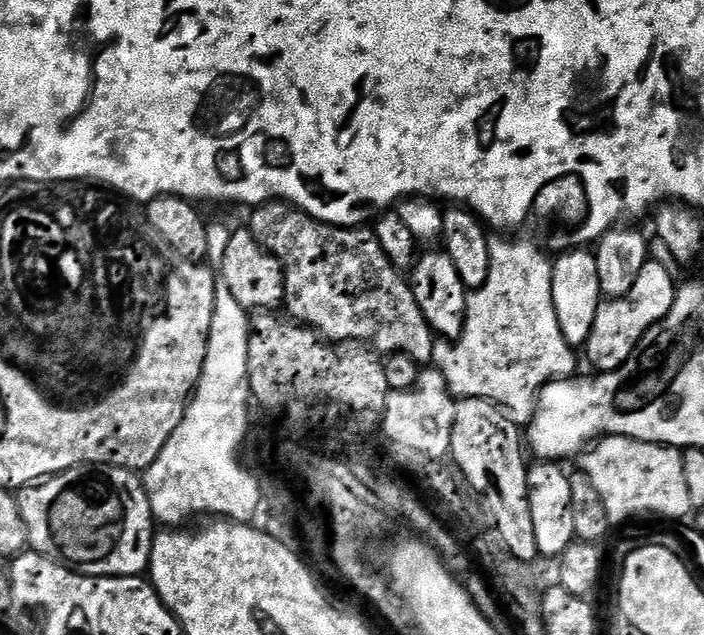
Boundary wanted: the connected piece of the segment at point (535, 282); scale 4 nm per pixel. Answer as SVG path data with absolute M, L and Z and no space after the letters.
M490 239L490 278L468 297L466 326L453 342L437 339L431 363L445 376L448 391L461 400L489 400L503 408L517 425L527 425L536 408L536 397L553 380L567 380L577 375L577 353L562 338L558 314L554 314L552 260L539 243L532 240Z

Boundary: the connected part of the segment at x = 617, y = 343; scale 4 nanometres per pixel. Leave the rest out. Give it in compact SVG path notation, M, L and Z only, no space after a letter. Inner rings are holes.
M656 258L649 259L642 266L642 274L634 282L630 292L617 300L605 299L598 310L598 318L594 318L594 328L590 330L590 338L586 345L588 360L597 373L612 372L628 361L630 354L638 346L638 342L666 314L670 314L670 306L674 306L677 281L672 281L672 272Z

